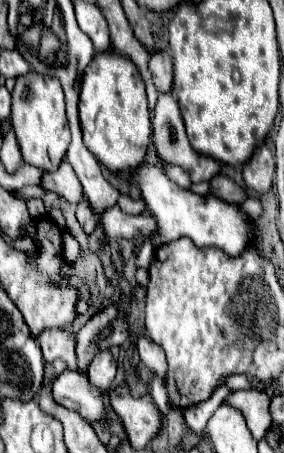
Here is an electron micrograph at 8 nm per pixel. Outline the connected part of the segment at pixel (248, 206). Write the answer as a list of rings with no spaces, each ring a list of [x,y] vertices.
[[[248,198],[244,203],[239,205],[249,218],[253,221],[257,220],[262,213],[262,204],[259,199]]]

